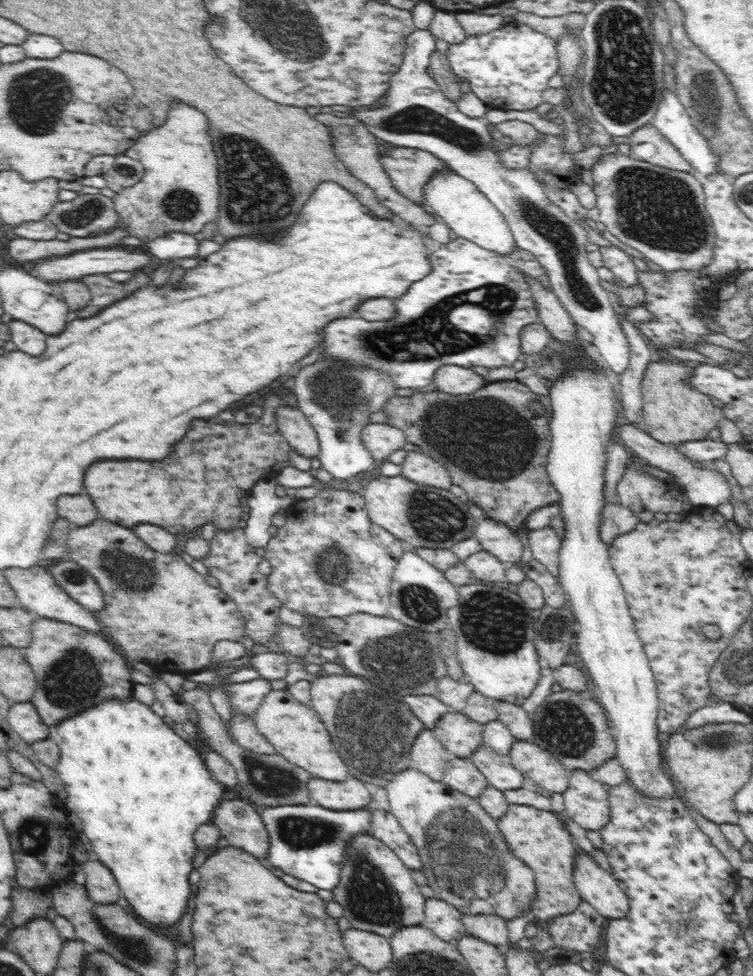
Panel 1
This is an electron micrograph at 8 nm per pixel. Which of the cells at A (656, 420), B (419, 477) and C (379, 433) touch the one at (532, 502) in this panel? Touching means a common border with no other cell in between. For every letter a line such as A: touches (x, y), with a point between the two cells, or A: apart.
A: apart
B: touches (439, 463)
C: touches (400, 429)

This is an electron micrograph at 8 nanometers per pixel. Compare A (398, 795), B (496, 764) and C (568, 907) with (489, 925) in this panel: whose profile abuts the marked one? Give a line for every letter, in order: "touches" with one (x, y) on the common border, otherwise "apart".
A: touches (485, 913)
B: apart
C: apart

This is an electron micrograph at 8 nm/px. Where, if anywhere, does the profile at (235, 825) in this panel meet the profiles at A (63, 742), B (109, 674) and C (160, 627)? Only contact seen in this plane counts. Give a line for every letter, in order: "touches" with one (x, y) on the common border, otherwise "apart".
A: touches (213, 809)
B: apart
C: apart

